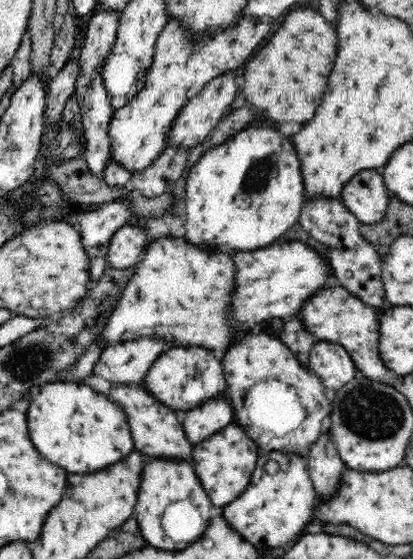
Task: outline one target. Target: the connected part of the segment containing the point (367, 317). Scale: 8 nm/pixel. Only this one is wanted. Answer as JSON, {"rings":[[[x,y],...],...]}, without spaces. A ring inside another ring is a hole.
{"rings":[[[333,284],[307,300],[303,304],[303,310],[297,314],[301,318],[303,327],[311,334],[315,335],[316,340],[331,341],[343,346],[351,356],[358,373],[365,375],[369,380],[377,380],[381,384],[396,386],[397,376],[387,369],[379,353],[379,314],[375,312],[375,307],[369,306],[359,297],[348,292],[339,284]]]}

